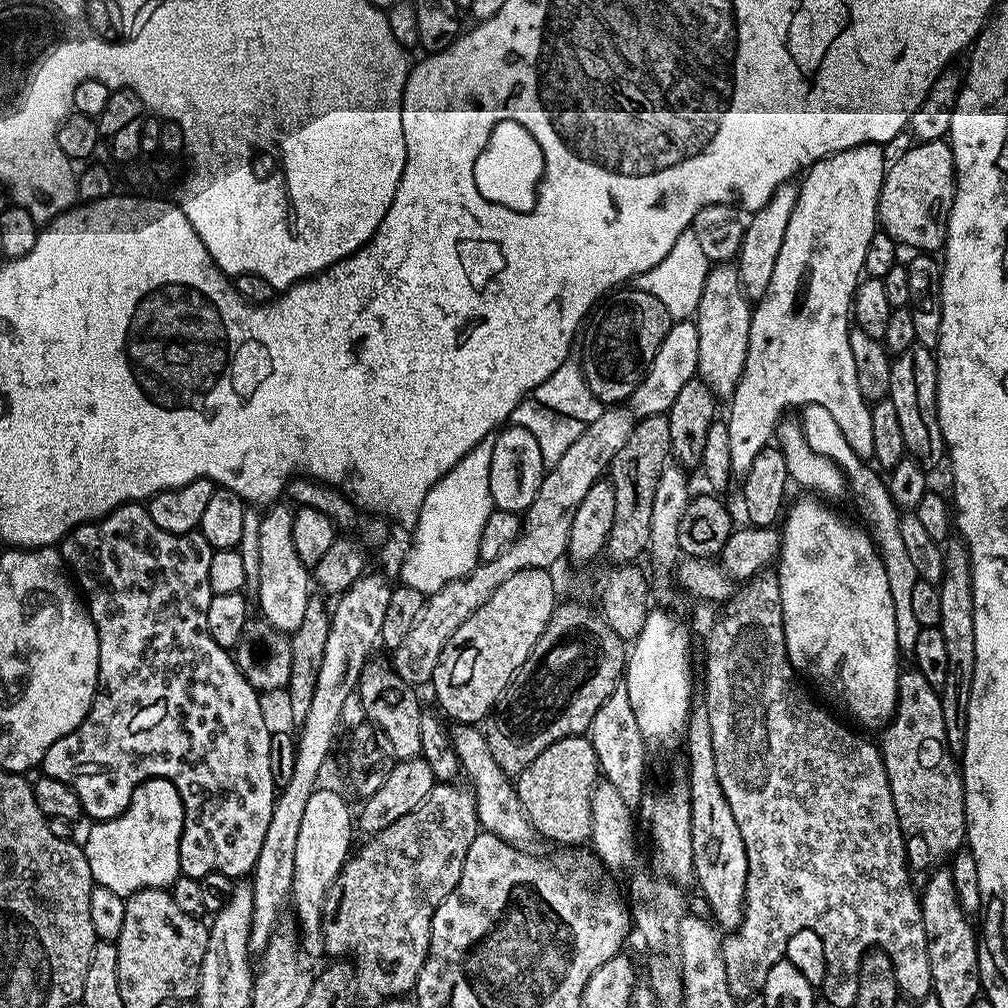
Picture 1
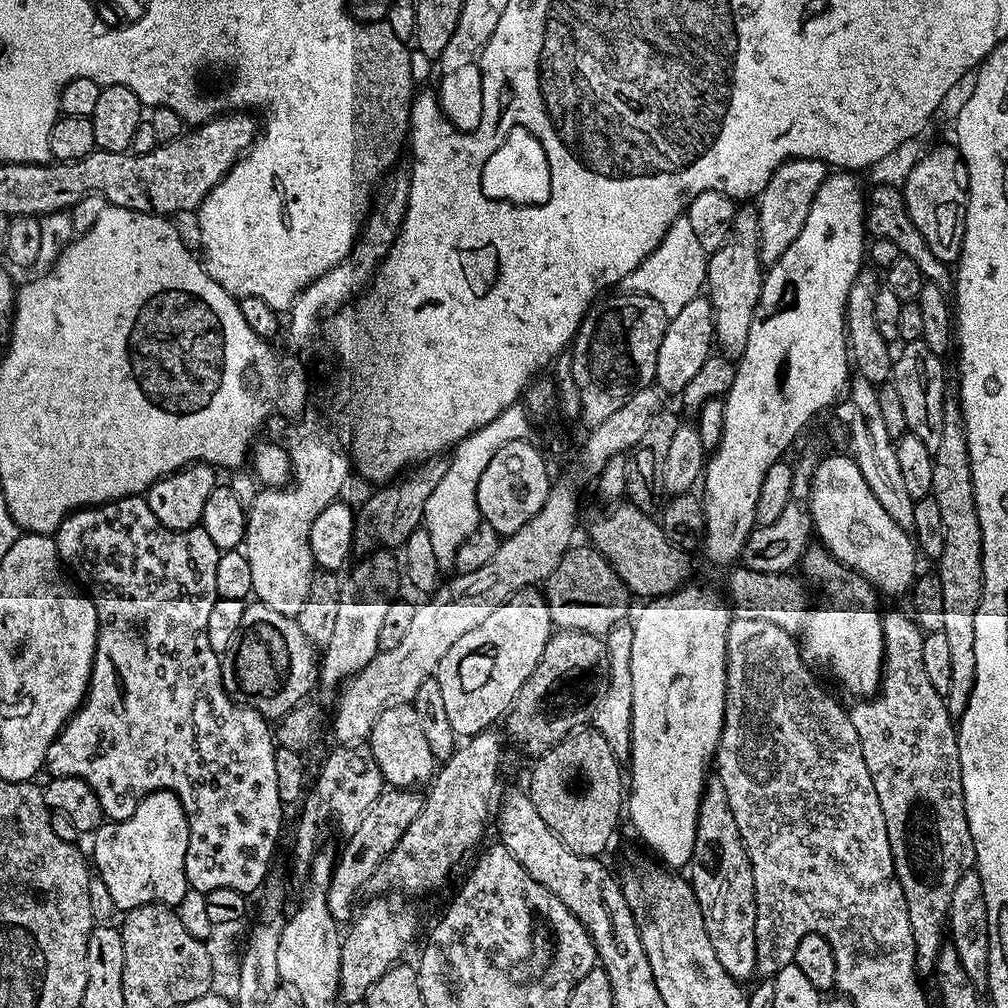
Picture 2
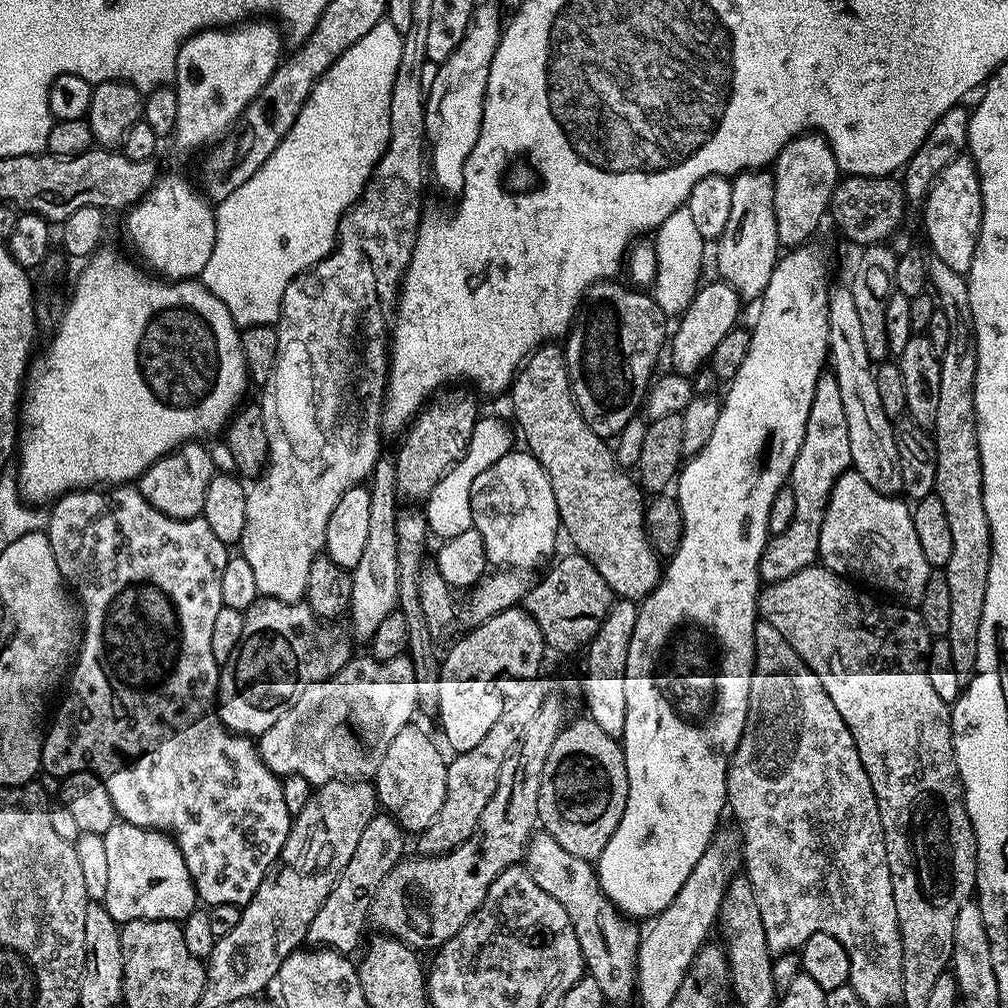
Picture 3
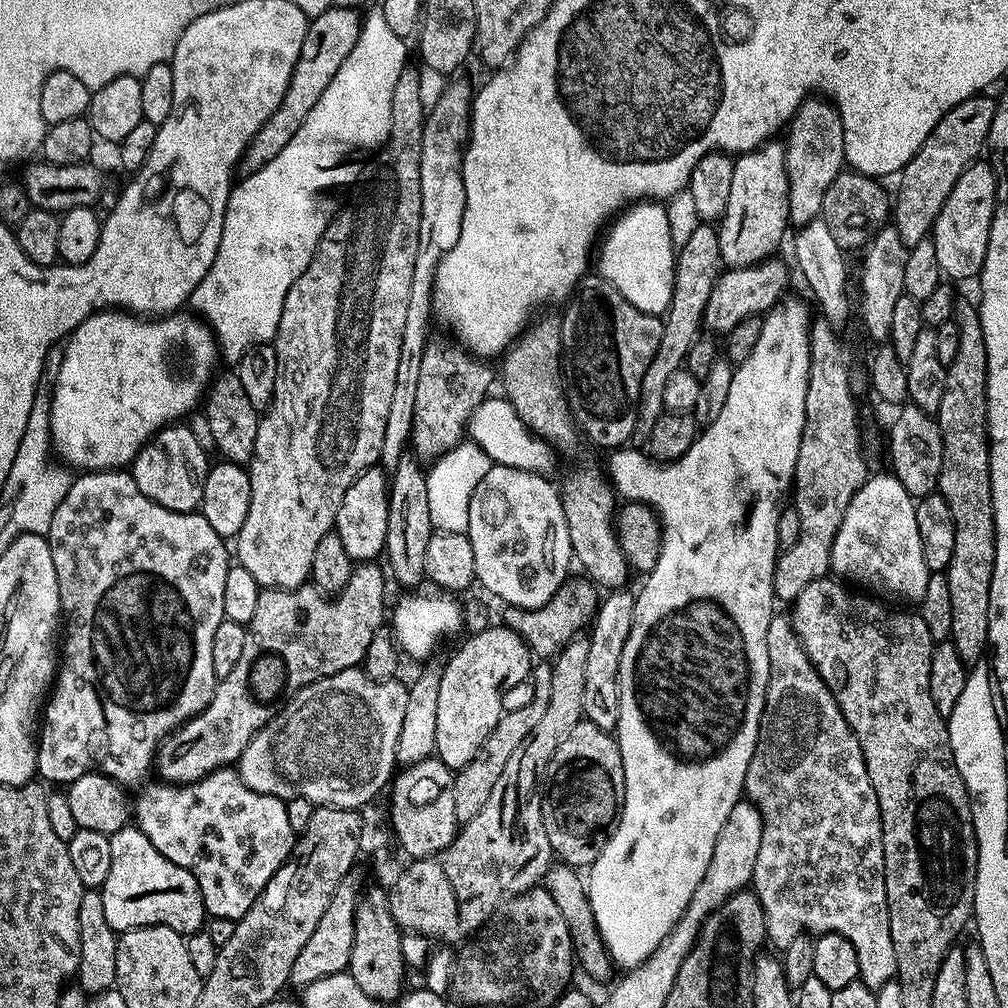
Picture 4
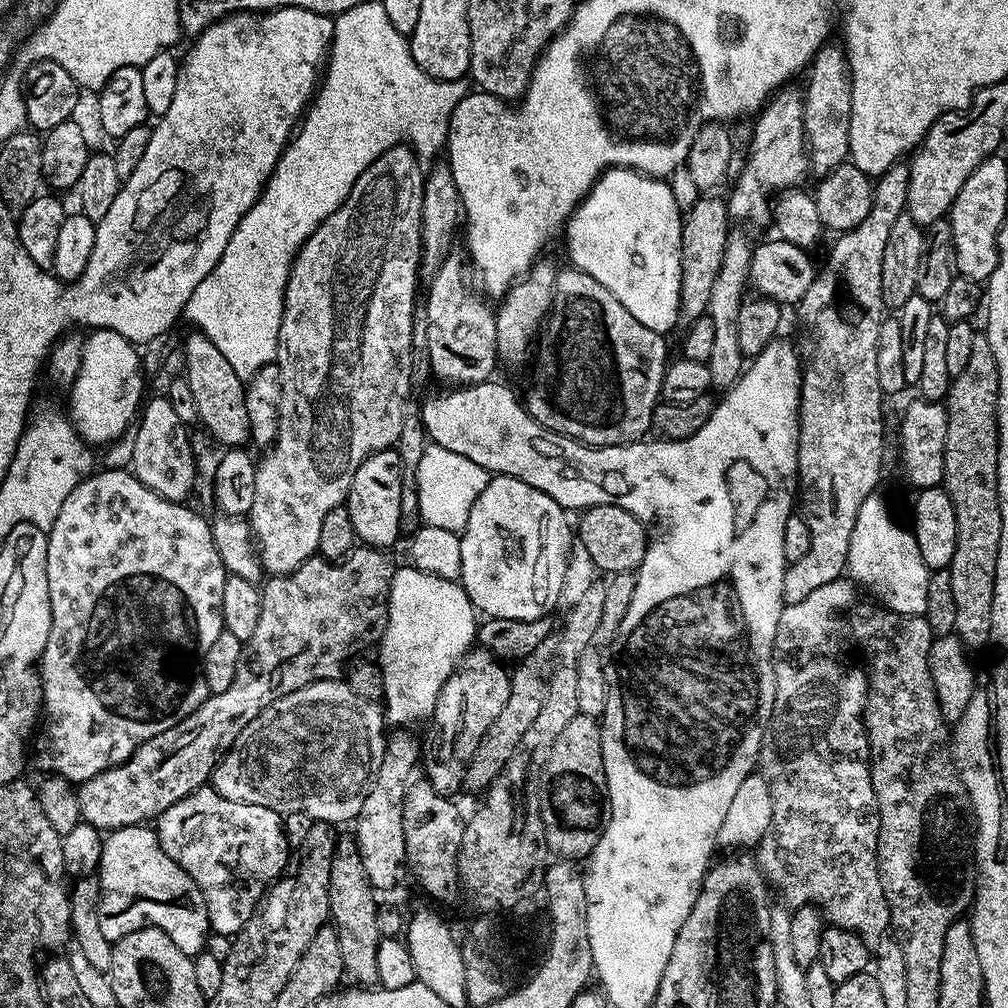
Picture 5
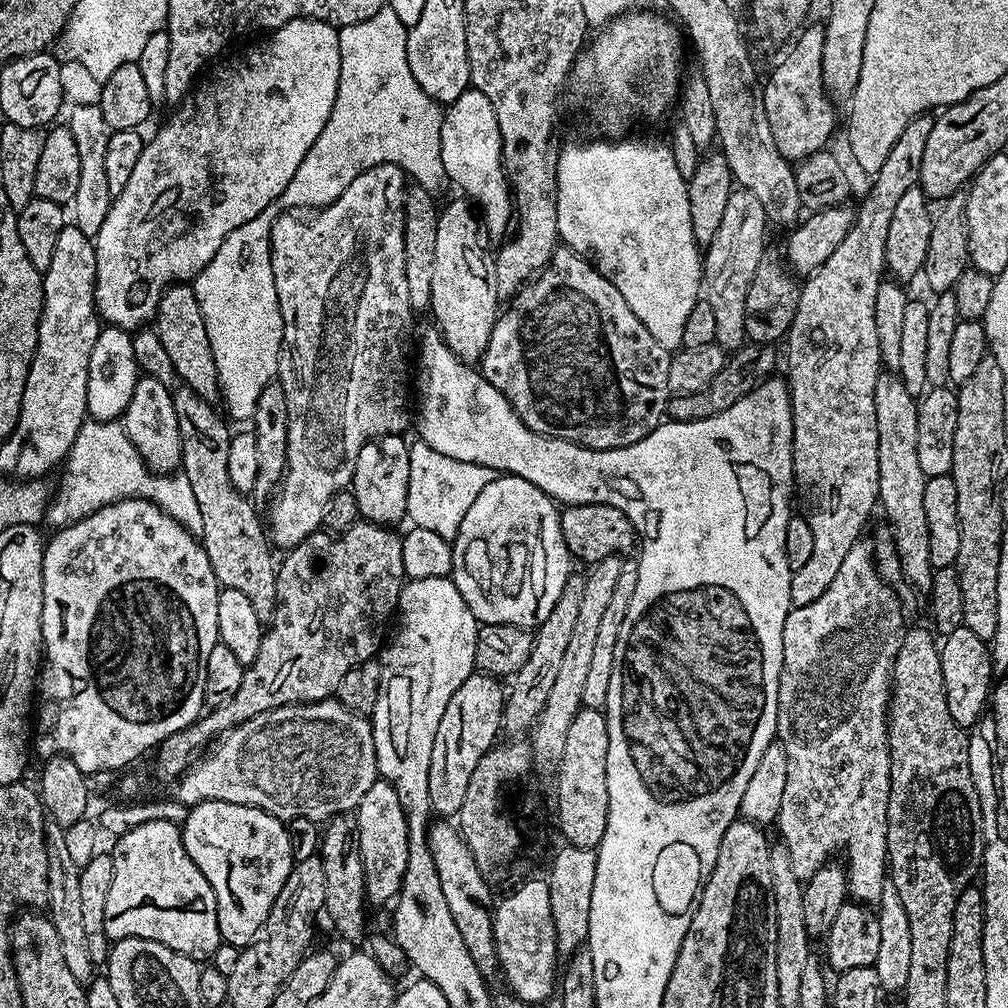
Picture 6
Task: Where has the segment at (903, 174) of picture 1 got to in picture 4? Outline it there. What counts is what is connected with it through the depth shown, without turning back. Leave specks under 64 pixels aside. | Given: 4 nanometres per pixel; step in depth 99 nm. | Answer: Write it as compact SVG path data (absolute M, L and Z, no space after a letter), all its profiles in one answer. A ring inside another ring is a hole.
M981 158L961 174L958 182L954 182L954 190L950 190L950 198L946 198L932 227L930 238L938 253L938 266L949 281L975 281L979 277L986 258L986 246L990 242L995 209L996 170L987 159Z

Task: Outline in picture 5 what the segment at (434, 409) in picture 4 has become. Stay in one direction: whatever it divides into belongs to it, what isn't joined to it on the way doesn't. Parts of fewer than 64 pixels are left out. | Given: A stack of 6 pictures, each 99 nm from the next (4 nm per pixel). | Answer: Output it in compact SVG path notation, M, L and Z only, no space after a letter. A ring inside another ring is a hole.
M453 250L449 253L448 257L445 258L445 261L442 262L441 269L434 274L431 281L427 283L426 288L428 288L428 299L423 301L423 305L426 308L426 313L429 314L427 319L427 345L430 348L430 366L432 367L433 377L438 381L445 380L445 385L448 386L467 386L470 384L482 384L493 379L492 371L495 370L496 364L498 365L498 357L496 354L496 313L494 311L493 305L488 305L489 301L485 299L483 295L478 291L476 293L477 285L474 283L473 273L470 271L469 261L466 259L465 253L459 250Z

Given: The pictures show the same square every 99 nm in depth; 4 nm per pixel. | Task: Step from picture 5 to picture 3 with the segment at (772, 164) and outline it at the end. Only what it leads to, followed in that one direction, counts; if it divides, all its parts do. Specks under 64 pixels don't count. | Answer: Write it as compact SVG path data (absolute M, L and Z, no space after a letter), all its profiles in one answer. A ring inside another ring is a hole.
M749 170L739 172L731 177L734 195L730 201L730 219L726 221L726 230L722 230L719 240L715 241L716 268L719 279L729 284L741 301L759 301L770 282L770 274L774 274L781 244L778 242L778 226L774 222L774 182L768 170Z

